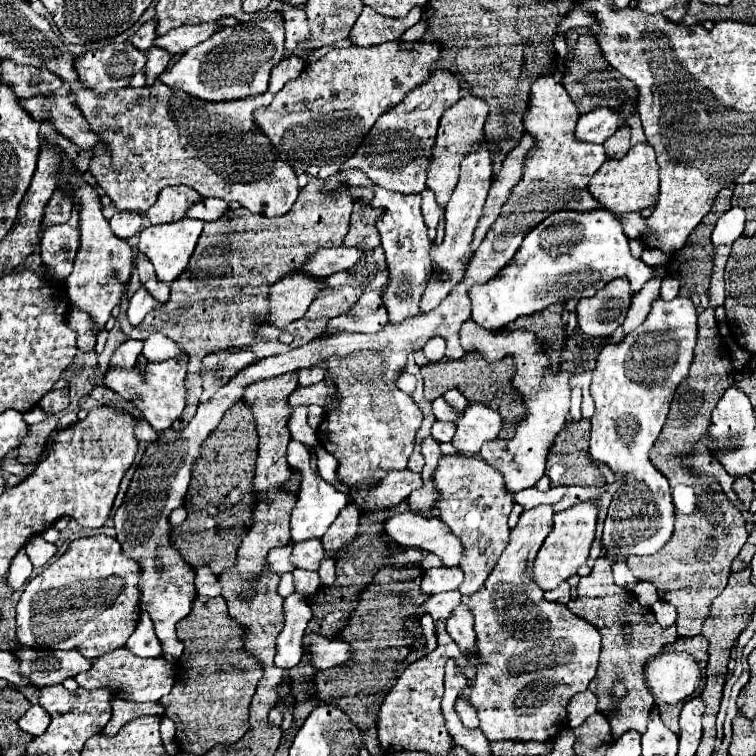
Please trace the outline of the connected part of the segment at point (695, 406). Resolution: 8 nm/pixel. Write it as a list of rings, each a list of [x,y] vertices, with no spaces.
[[[720,246],[714,250],[713,272],[707,293],[710,308],[698,314],[698,342],[694,350],[694,362],[690,374],[676,388],[676,398],[672,400],[670,414],[652,450],[654,466],[660,468],[672,488],[676,508],[674,534],[656,554],[626,558],[630,572],[638,580],[654,582],[660,600],[676,606],[678,636],[700,634],[702,624],[708,618],[710,604],[724,590],[730,576],[730,564],[748,538],[740,510],[734,508],[714,476],[690,472],[682,466],[682,456],[678,454],[680,450],[696,446],[706,436],[712,410],[716,408],[724,392],[734,384],[734,368],[730,366],[728,346],[724,338],[718,336],[718,322],[714,318],[714,308],[723,306],[725,301],[724,266],[728,254],[730,246]]]

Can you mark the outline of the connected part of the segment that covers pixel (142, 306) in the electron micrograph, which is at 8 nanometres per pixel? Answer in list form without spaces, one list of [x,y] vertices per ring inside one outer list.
[[[140,286],[136,292],[134,292],[134,296],[130,298],[130,302],[128,302],[128,320],[130,320],[130,324],[132,326],[138,326],[142,320],[144,320],[144,316],[148,314],[148,312],[152,312],[154,308],[158,308],[158,306],[162,306],[162,302],[158,302],[148,290],[146,290],[146,286]]]

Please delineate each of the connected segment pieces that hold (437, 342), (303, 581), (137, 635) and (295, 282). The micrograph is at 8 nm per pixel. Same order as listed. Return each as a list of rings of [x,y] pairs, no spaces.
[[[435,336],[428,340],[428,344],[422,349],[430,362],[438,362],[444,358],[446,342],[442,337]]]
[[[294,570],[294,586],[298,594],[312,594],[320,586],[318,572],[306,572],[306,570]]]
[[[146,612],[142,614],[142,618],[140,618],[136,630],[134,630],[134,634],[128,638],[126,648],[132,654],[136,654],[136,656],[148,656],[148,658],[156,658],[156,656],[162,654],[160,642],[158,642],[158,638],[154,634],[154,626],[152,626],[152,622],[150,622],[150,618],[148,618]]]
[[[288,274],[270,288],[270,320],[268,324],[286,326],[302,318],[320,290],[326,288],[326,278],[310,278],[310,274]]]

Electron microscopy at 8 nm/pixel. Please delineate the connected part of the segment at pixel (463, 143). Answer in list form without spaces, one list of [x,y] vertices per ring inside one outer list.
[[[470,94],[462,96],[454,106],[444,110],[444,116],[440,118],[440,126],[438,126],[438,134],[436,134],[436,144],[432,148],[428,176],[426,176],[426,186],[436,194],[440,206],[446,206],[450,196],[452,196],[452,190],[458,182],[460,162],[472,150],[476,150],[476,146],[484,138],[482,128],[484,128],[486,116],[488,116],[488,104],[482,98],[476,98],[476,96],[470,96]]]

